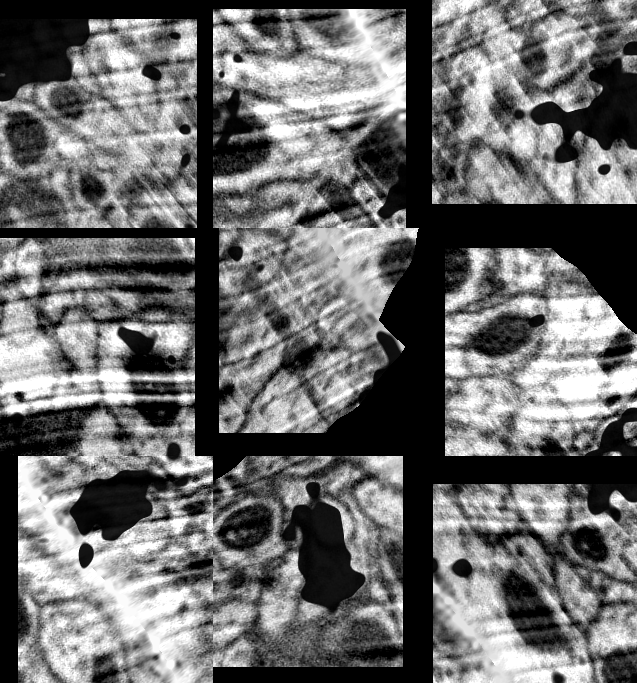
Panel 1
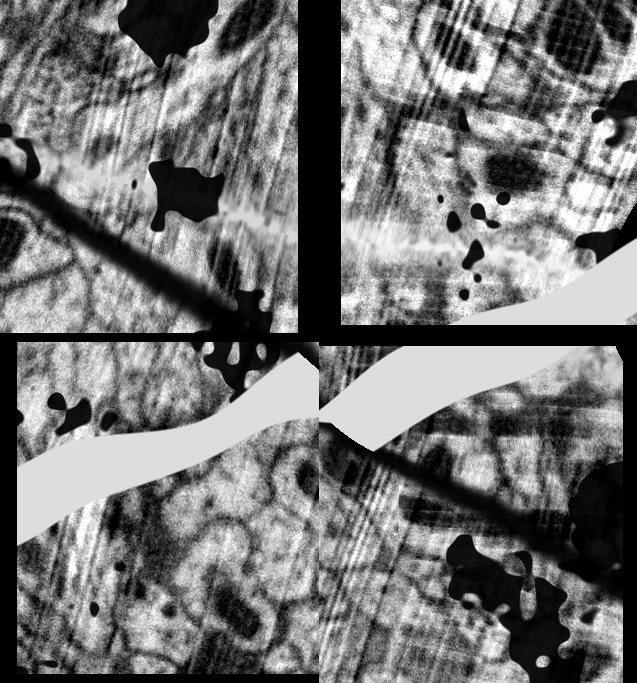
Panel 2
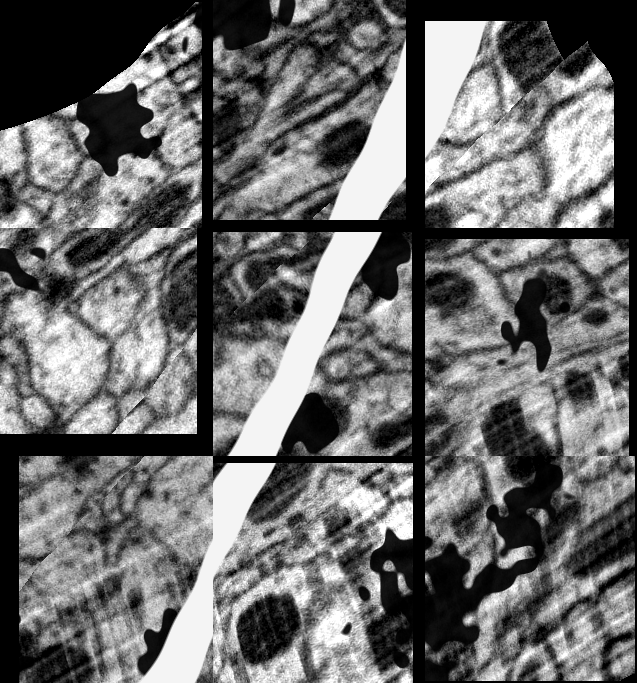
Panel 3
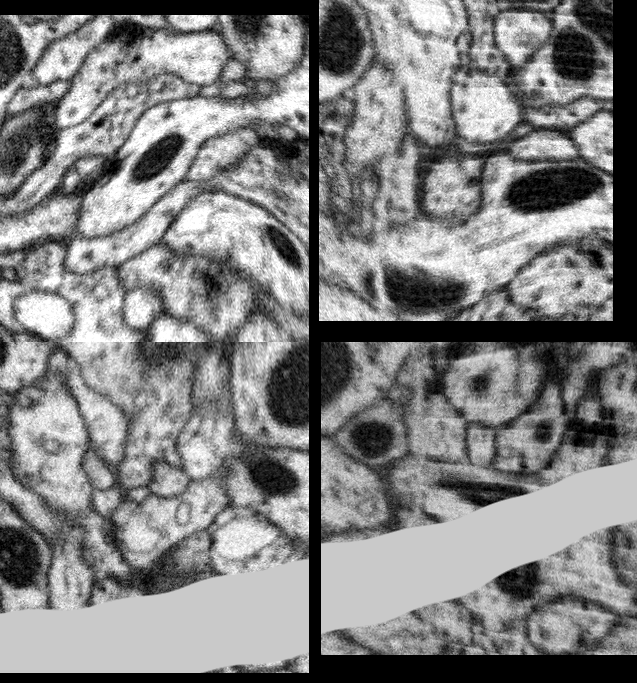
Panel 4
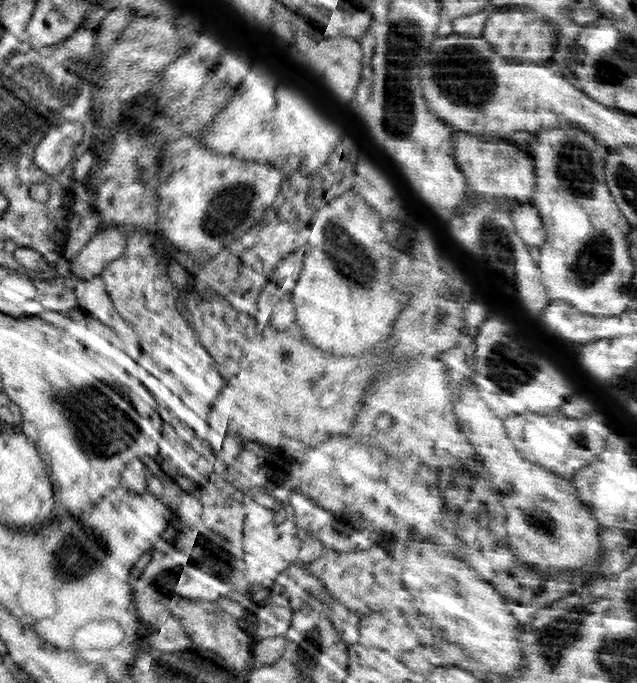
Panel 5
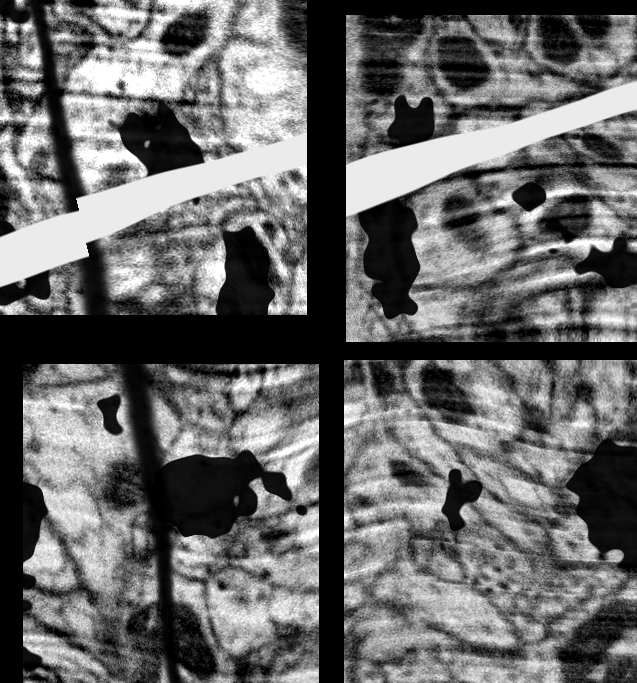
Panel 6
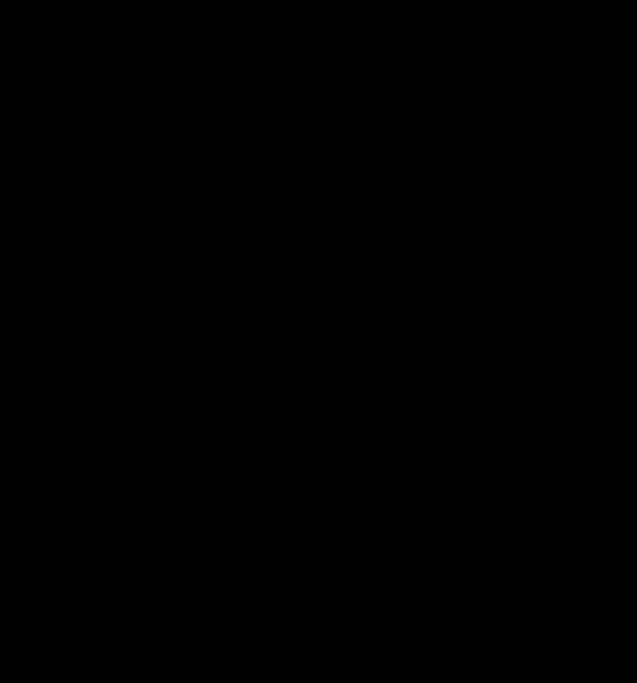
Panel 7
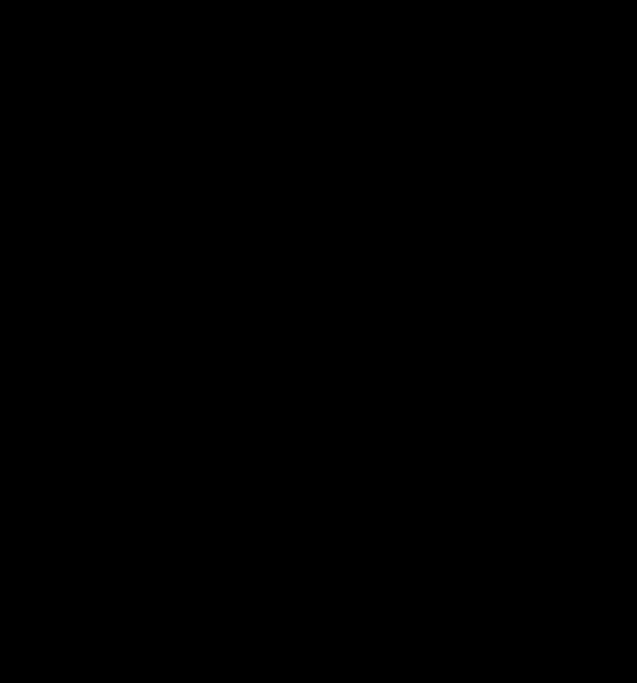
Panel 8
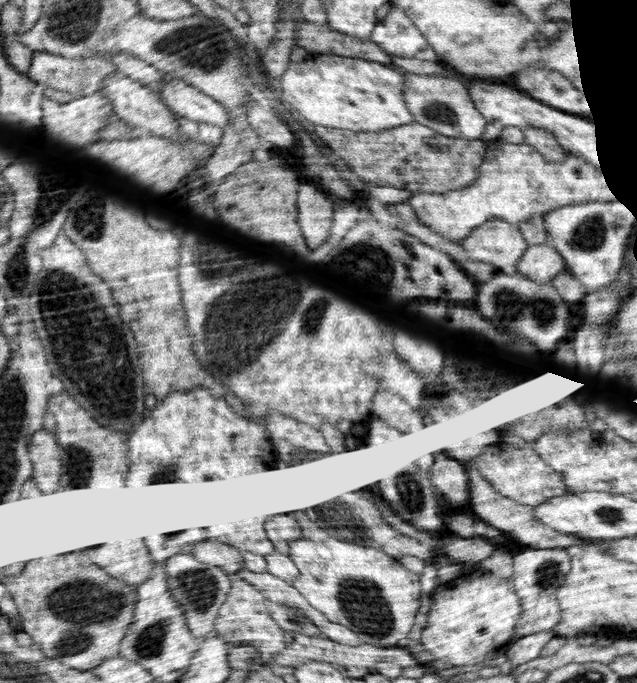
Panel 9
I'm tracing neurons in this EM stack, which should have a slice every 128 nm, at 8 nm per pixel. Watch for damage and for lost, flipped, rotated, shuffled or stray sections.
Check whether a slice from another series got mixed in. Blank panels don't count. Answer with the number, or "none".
9

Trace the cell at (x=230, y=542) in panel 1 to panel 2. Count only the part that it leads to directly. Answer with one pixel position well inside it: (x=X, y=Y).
(x=2, y=242)

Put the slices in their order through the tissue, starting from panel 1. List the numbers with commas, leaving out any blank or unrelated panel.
1, 4, 2, 6, 5, 3

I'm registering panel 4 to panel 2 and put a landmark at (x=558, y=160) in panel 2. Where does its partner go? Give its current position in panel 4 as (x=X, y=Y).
(x=585, y=169)

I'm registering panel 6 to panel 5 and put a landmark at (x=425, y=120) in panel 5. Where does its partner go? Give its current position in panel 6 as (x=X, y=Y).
(x=417, y=91)

